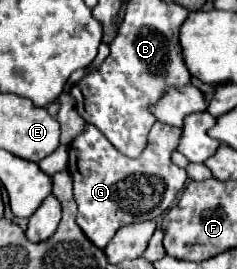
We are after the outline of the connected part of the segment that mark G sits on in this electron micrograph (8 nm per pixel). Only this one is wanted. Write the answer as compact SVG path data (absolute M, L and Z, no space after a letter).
M155 122L151 132L149 132L149 144L147 144L145 152L139 158L123 156L103 136L103 132L99 132L99 128L95 128L93 124L87 124L85 130L79 136L73 138L73 142L69 144L69 172L73 174L73 194L75 194L75 202L77 202L77 208L79 208L77 224L83 230L83 234L97 248L105 248L107 242L115 236L115 232L121 226L127 226L127 224L133 224L133 222L155 220L165 210L169 210L173 206L177 194L181 192L181 188L187 180L187 172L183 168L177 168L171 162L171 152L177 148L179 134L181 134L181 128Z

